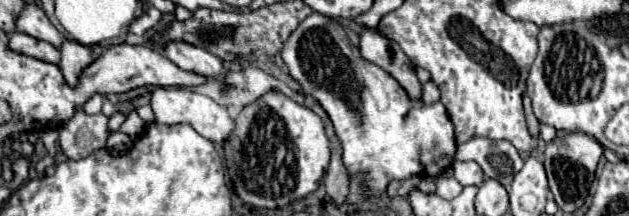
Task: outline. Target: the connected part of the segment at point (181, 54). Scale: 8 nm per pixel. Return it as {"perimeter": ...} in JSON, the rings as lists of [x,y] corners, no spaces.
{"perimeter":[[[183,40],[165,42],[163,54],[171,62],[175,62],[181,70],[197,72],[197,74],[203,74],[203,76],[215,78],[215,80],[219,80],[219,76],[225,74],[225,68],[223,68],[223,64],[221,64],[221,60],[217,56],[213,56],[205,48],[193,46],[193,44],[183,42]]]}

